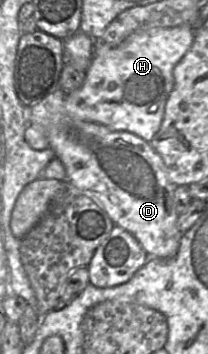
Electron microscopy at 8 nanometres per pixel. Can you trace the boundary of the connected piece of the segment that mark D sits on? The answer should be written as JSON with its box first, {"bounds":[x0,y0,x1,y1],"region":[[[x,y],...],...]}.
{"bounds":[29,88,184,259],"region":[[[58,88],[32,104],[29,110],[31,124],[39,124],[45,128],[48,147],[55,152],[55,158],[62,162],[66,180],[95,199],[114,225],[130,232],[137,239],[148,257],[168,259],[175,256],[184,233],[177,228],[179,215],[172,200],[173,191],[177,186],[168,180],[160,155],[149,142],[131,132],[112,130],[105,125],[70,116],[64,107],[65,95],[66,93]]]}

